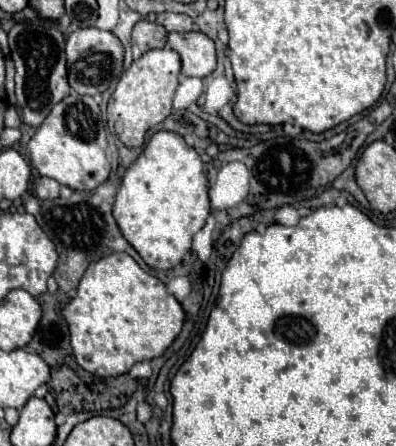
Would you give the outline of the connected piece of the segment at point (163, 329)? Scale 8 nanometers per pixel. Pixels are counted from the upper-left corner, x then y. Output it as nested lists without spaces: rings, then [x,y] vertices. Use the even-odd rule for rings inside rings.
[[[109,254],[91,264],[77,294],[63,308],[77,364],[99,378],[121,376],[135,362],[161,356],[179,336],[185,312],[161,280],[147,274],[129,254]]]

